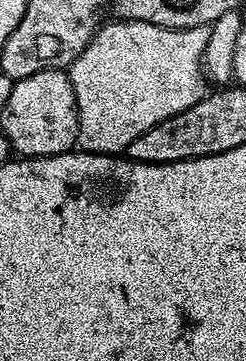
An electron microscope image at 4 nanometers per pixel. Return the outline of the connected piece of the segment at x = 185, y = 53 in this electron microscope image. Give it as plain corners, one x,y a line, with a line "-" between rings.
114,20
107,21
99,26
98,31
94,34
94,38
88,44
88,48
84,48
84,52
80,52
80,56
76,56
76,60
68,68
68,73
72,80
72,88
76,92
76,104
78,105
77,145
87,154
121,155
126,147
132,144
132,140
136,140
136,136
144,136
144,132
148,132
148,128
156,128
156,124
160,124
160,120
168,120
172,116
184,112
184,108
192,108
192,104
199,102
208,90
202,72
202,57
204,56
204,50
208,48
209,31
209,26
169,30
147,22
117,22

